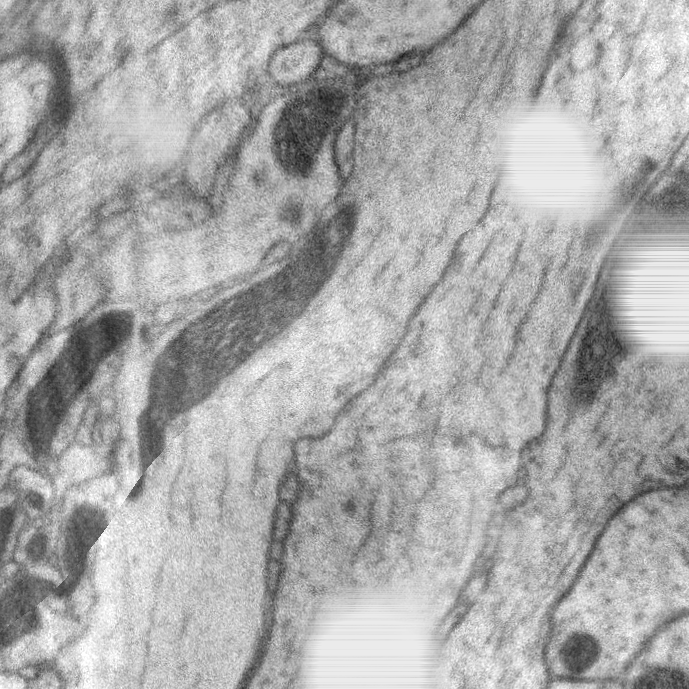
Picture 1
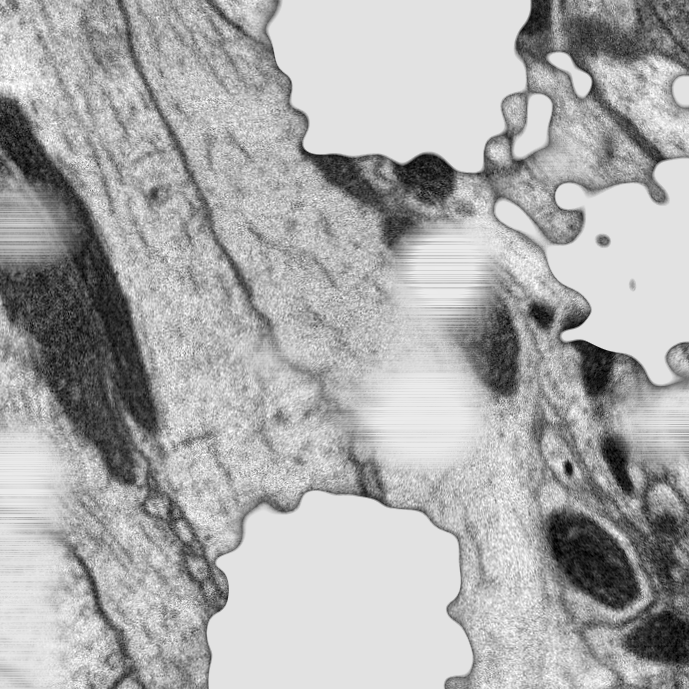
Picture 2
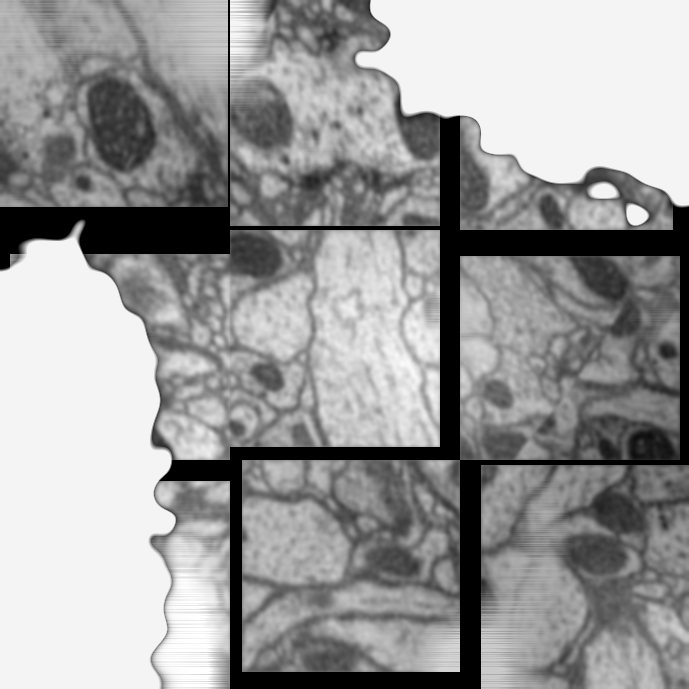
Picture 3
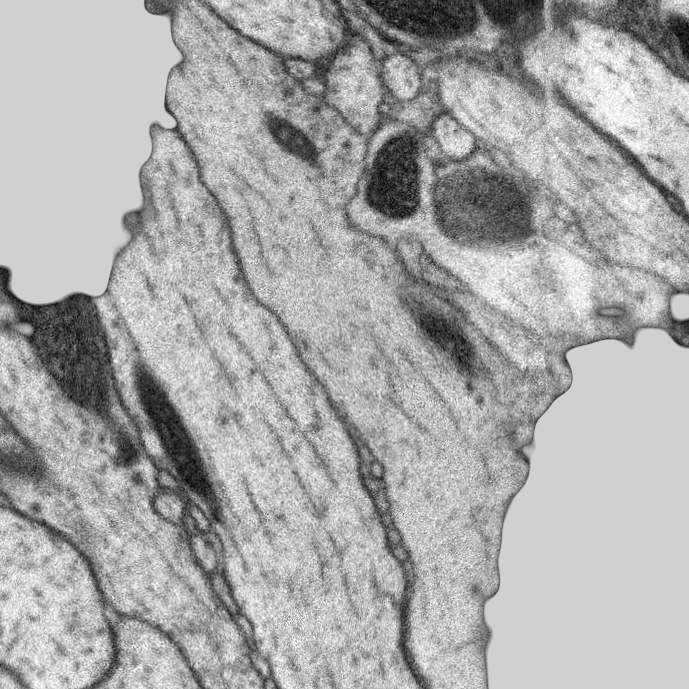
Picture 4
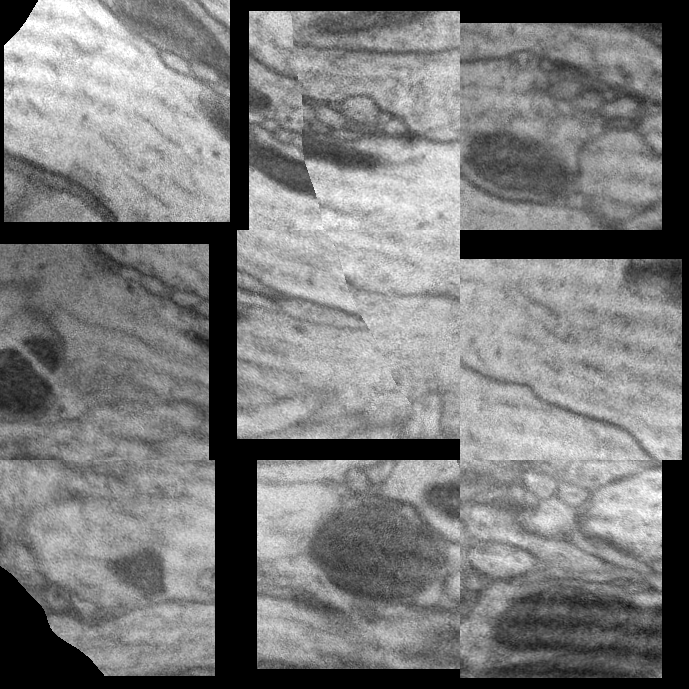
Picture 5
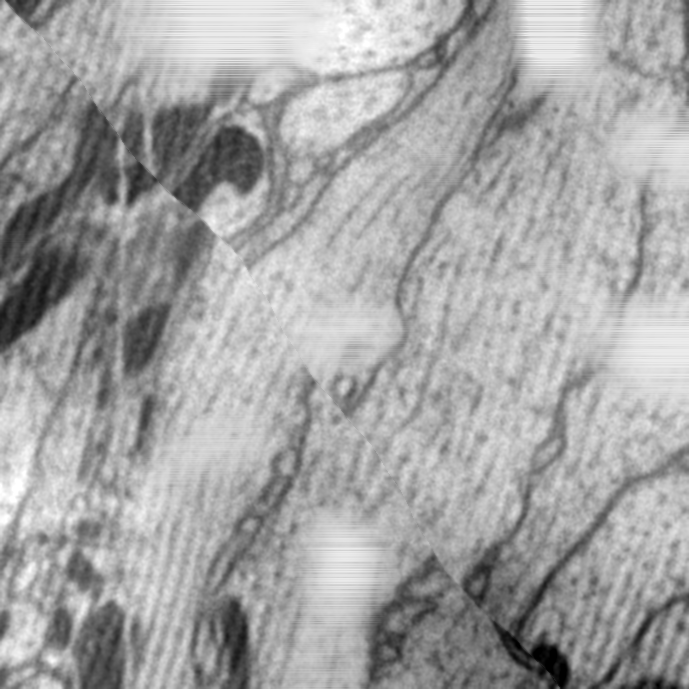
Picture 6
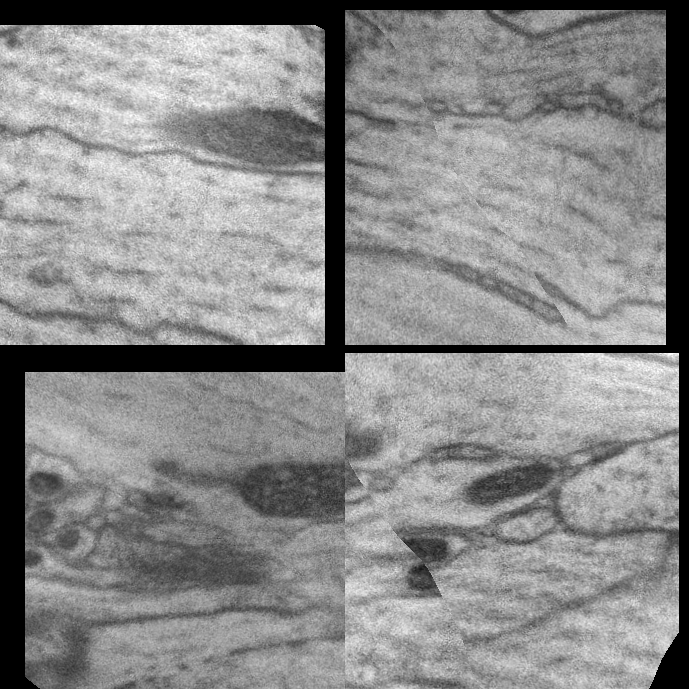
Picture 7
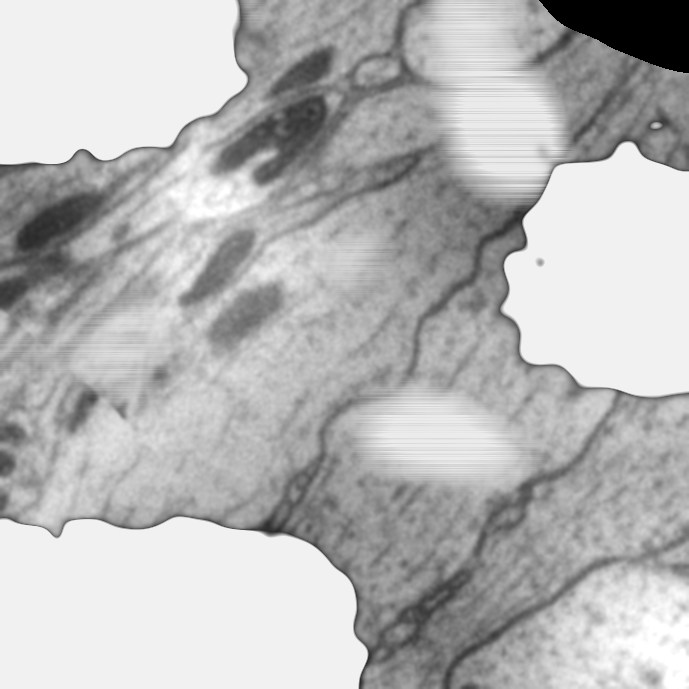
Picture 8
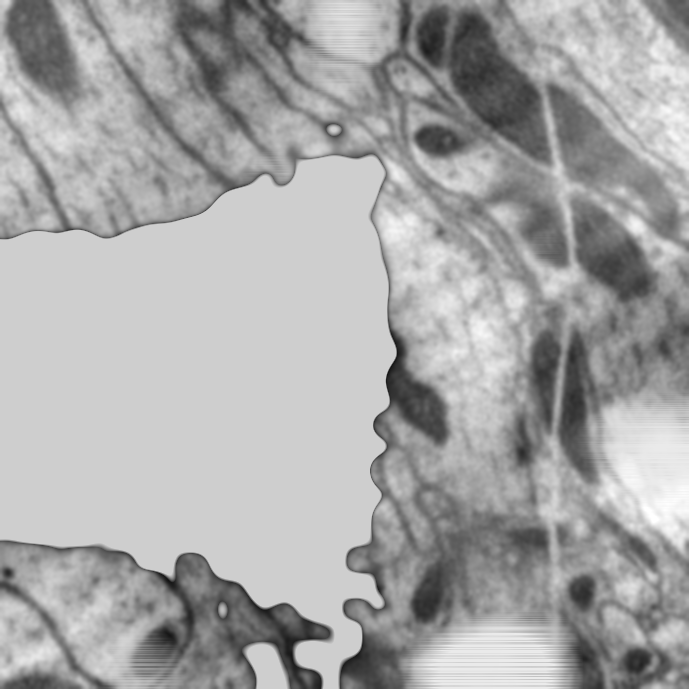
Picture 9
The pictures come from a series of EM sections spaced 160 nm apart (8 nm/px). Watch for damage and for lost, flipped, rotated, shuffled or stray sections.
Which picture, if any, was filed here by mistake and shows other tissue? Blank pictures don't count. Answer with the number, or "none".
3

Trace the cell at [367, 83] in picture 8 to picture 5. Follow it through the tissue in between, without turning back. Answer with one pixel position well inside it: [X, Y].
[496, 560]

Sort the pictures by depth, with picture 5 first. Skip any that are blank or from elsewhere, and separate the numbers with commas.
5, 4, 2, 1, 7, 8, 6, 9

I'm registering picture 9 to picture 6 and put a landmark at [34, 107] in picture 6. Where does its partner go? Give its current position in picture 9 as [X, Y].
[646, 134]

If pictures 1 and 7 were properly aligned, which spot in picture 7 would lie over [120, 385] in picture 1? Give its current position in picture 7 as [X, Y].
[214, 531]

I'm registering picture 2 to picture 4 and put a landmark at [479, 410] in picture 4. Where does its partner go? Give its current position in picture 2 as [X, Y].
[480, 372]

